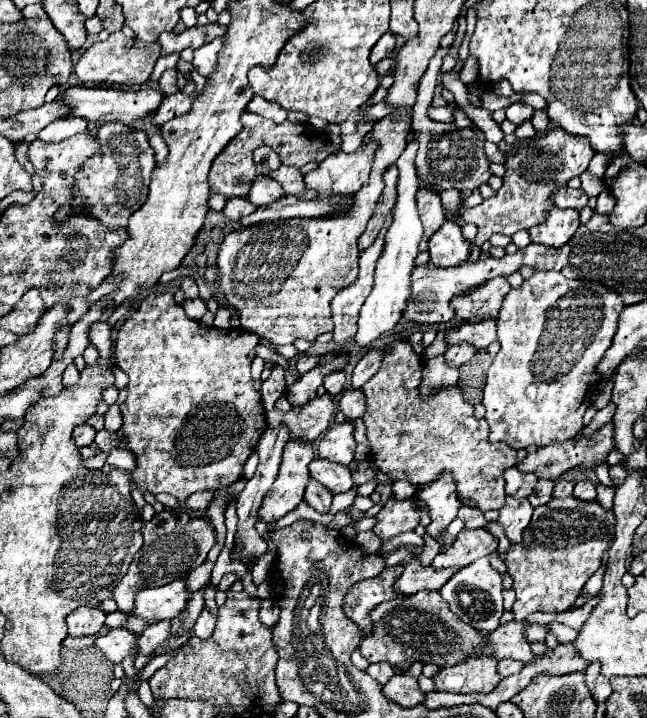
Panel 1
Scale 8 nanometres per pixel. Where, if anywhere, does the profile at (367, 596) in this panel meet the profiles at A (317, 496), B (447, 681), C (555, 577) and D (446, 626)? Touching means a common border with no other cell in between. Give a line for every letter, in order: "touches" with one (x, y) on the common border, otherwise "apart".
A: apart
B: apart
C: apart
D: touches (373, 610)

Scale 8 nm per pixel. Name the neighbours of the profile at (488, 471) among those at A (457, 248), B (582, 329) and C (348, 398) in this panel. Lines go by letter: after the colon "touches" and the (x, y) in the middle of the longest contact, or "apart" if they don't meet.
A: apart
B: touches (496, 441)
C: touches (364, 402)

